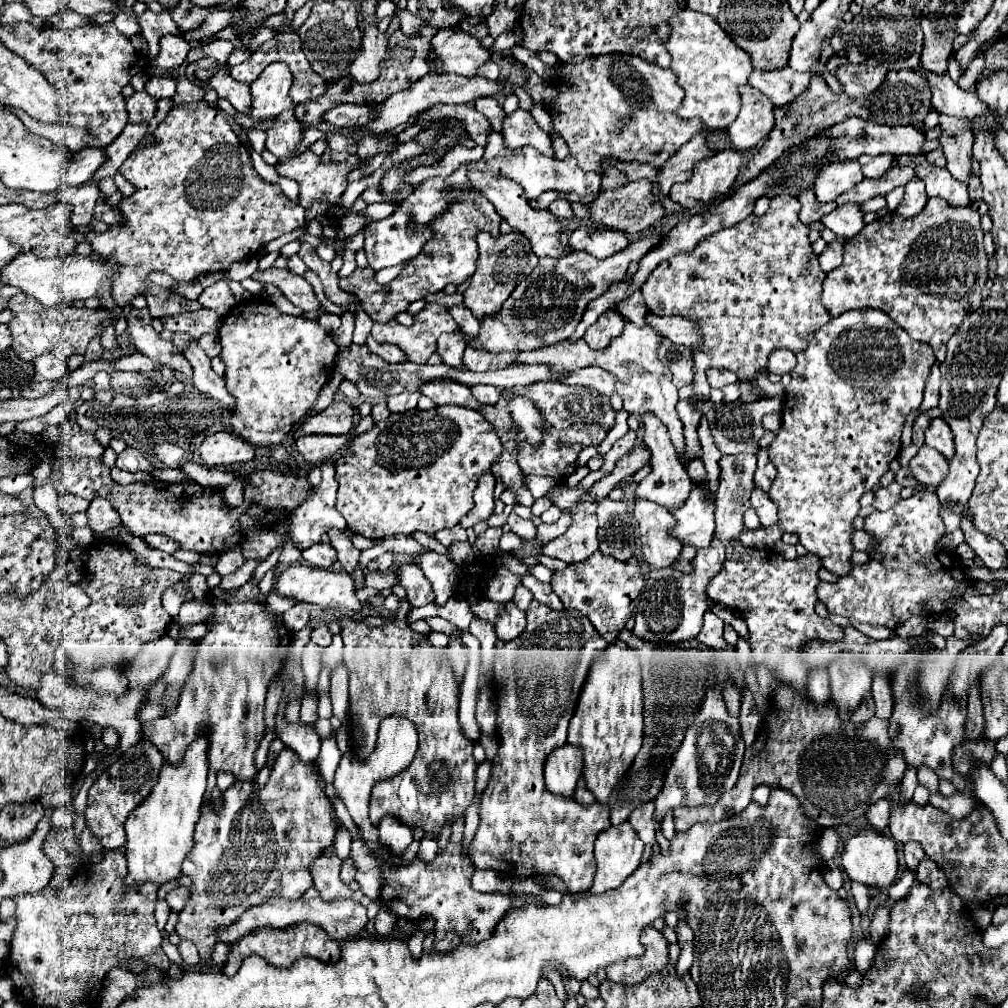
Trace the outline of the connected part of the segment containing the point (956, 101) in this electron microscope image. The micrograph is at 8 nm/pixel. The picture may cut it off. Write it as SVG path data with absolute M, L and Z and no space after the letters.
M915 66L919 74L925 74L929 82L929 90L933 94L931 104L937 112L941 114L951 114L951 116L963 116L963 118L975 118L975 116L987 116L989 110L979 98L975 96L973 90L961 90L947 74L933 74L923 70L921 66Z

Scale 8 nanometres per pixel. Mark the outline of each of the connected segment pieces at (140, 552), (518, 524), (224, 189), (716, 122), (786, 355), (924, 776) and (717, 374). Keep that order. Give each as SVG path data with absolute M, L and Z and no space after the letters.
M127 530L121 532L121 540L123 540L123 544L127 544L129 550L135 552L139 564L147 564L147 566L153 566L153 568L171 568L171 570L179 572L183 578L187 578L189 568L191 568L189 564L179 562L179 560L175 560L173 556L169 556L169 554L165 554L165 552L161 552L161 550L149 548L149 546L143 542L143 538L137 538L137 536L129 534Z
M511 514L509 516L509 526L511 526L511 532L519 534L521 538L537 540L537 526L531 520L523 520L517 514Z
M205 100L183 106L175 104L153 132L153 142L139 144L119 166L119 172L135 188L131 196L111 206L123 216L123 222L109 226L105 232L85 232L85 240L91 244L93 252L125 266L111 292L119 308L131 304L137 294L147 292L147 278L151 272L167 272L175 280L195 280L201 274L213 272L213 268L223 272L249 254L257 254L263 244L269 244L305 222L305 210L287 200L278 184L267 182L261 176L249 176L247 148L233 132L227 114Z
M679 10L671 20L671 38L667 42L667 50L673 56L671 70L677 74L677 84L685 90L685 100L679 108L681 118L701 118L707 128L727 128L739 114L741 100L739 100L739 86L749 82L749 74L753 72L753 62L745 50L741 50L727 34L721 30L721 26L715 22L715 18L693 12L693 10Z
M775 350L769 358L769 372L783 376L783 374L789 374L795 364L797 360L791 350Z
M921 766L917 774L919 774L919 782L921 782L921 784L925 784L929 790L937 790L937 782L939 782L939 778L937 778L937 774L935 774L933 770Z
M709 368L707 380L713 388L723 388L727 384L735 384L737 382L737 374L729 372L729 370L719 370L719 368Z

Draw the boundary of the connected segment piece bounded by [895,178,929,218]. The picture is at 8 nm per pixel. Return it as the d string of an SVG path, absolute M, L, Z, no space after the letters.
M913 178L907 186L905 186L905 198L903 202L895 208L895 214L899 216L905 216L905 218L913 218L917 216L925 202L927 202L927 194L925 194L925 184L919 180L919 178Z

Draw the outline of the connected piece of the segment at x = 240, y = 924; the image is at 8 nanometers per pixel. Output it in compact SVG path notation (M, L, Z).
M269 898L269 900L261 902L261 906L251 906L249 910L245 910L245 914L241 914L241 918L237 922L225 926L225 930L217 930L217 940L219 942L237 942L259 926L285 928L285 926L301 924L301 922L321 926L331 938L335 938L337 942L343 942L343 940L359 936L359 932L367 924L367 910L359 902L343 900L343 898L333 900L333 902L325 902L325 900L321 902L321 898L313 898L313 900L299 898L299 900L293 900L293 902L289 902L287 898Z

